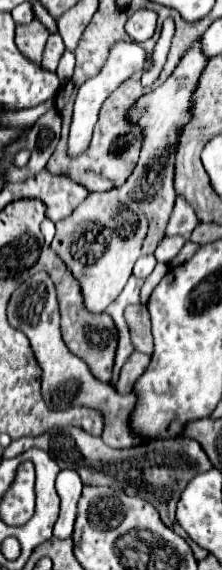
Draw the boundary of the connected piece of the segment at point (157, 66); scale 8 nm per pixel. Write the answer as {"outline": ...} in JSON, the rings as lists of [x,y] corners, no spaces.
{"outline":[[[165,20],[163,30],[161,30],[161,36],[159,36],[159,40],[157,40],[157,44],[155,44],[153,54],[151,54],[151,68],[149,68],[149,72],[145,72],[145,76],[143,76],[143,86],[145,86],[145,88],[151,86],[151,84],[155,82],[155,78],[159,76],[159,72],[161,72],[161,68],[163,68],[163,64],[165,64],[167,52],[169,52],[169,44],[171,44],[173,32],[175,32],[173,20]]]}

